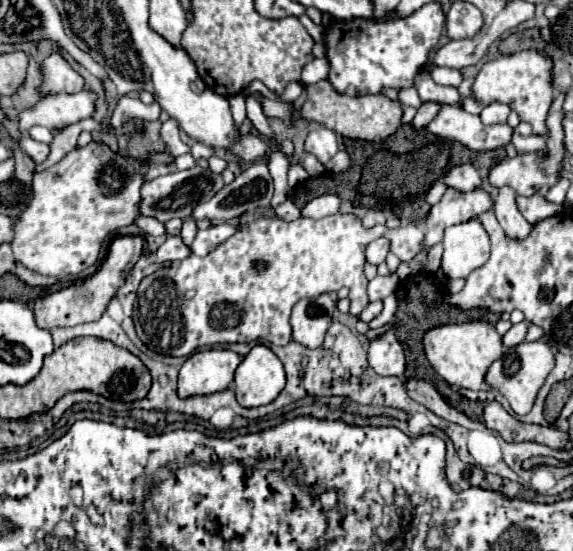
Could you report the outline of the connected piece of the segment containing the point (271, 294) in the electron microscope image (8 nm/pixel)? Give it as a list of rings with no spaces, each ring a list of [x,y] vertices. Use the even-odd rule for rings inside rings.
[[[334,214],[320,220],[298,218],[292,222],[284,222],[278,216],[274,218],[258,218],[250,224],[242,224],[234,236],[230,236],[222,246],[218,246],[208,256],[200,258],[190,254],[186,260],[164,266],[158,272],[146,276],[140,282],[138,298],[134,302],[134,324],[140,340],[154,352],[164,356],[190,356],[194,350],[202,346],[214,344],[274,344],[284,346],[290,342],[290,310],[300,298],[320,296],[324,292],[338,292],[342,286],[350,288],[352,306],[358,306],[358,314],[366,308],[366,276],[364,265],[366,256],[364,248],[372,240],[386,237],[391,242],[390,251],[396,254],[402,262],[408,262],[420,252],[420,242],[426,234],[424,222],[417,224],[402,224],[396,230],[388,230],[385,225],[374,228],[360,226],[360,218],[354,214]],[[256,262],[264,264],[262,270],[256,270]],[[182,300],[184,304],[176,304]]]

